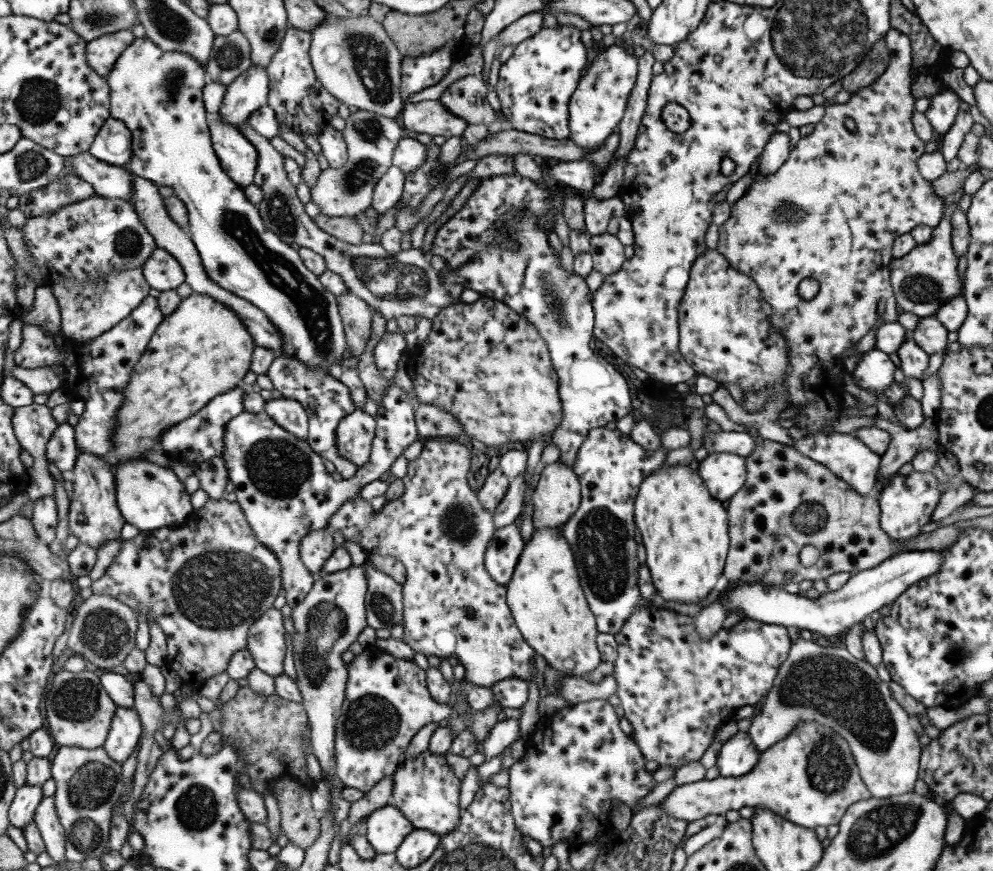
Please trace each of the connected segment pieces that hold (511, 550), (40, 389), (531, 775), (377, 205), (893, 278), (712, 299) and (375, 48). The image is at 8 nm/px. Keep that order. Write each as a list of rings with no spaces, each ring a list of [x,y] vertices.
[[[513,523],[494,530],[484,552],[484,567],[493,582],[509,582],[523,545],[520,530]]]
[[[13,365],[9,374],[15,380],[22,382],[33,395],[50,394],[52,391],[61,389],[60,376],[48,366],[29,370]]]
[[[593,699],[587,702],[581,701],[558,710],[549,718],[549,726],[545,726],[545,730],[534,730],[527,738],[524,738],[524,754],[521,754],[520,759],[518,761],[515,760],[509,767],[507,784],[508,791],[510,792],[510,813],[514,818],[514,826],[517,827],[517,830],[520,830],[523,837],[528,836],[533,840],[537,840],[542,847],[549,846],[550,848],[556,842],[565,842],[570,850],[575,850],[575,848],[579,848],[582,844],[592,841],[608,830],[609,812],[613,800],[626,804],[632,810],[654,787],[653,781],[651,781],[651,775],[653,773],[647,773],[645,769],[643,769],[643,763],[645,762],[643,755],[629,735],[625,735],[621,729],[619,729],[619,719],[620,718],[613,711],[613,706],[609,705],[606,700]]]
[[[391,165],[387,168],[375,183],[369,207],[379,215],[389,210],[401,198],[404,178],[404,172],[401,172],[396,166]]]
[[[952,202],[944,208],[941,220],[932,228],[927,242],[915,245],[905,256],[894,258],[888,264],[888,280],[892,295],[904,312],[915,316],[931,316],[942,302],[949,297],[962,294],[962,282],[957,277],[957,257],[953,254],[950,241],[951,215],[958,202]]]
[[[705,249],[692,262],[683,296],[677,305],[678,349],[683,360],[696,375],[703,375],[723,384],[737,384],[743,393],[771,389],[781,382],[790,368],[786,355],[786,338],[769,322],[772,309],[763,300],[757,285],[744,274],[729,266],[726,258],[715,249]]]
[[[368,13],[347,18],[330,18],[310,32],[310,65],[321,86],[347,106],[397,119],[404,101],[400,97],[402,56],[384,33],[382,23]]]

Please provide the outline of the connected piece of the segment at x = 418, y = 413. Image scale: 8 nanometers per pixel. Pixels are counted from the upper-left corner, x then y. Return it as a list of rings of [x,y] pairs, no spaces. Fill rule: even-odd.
[[[419,404],[414,412],[414,426],[418,438],[422,440],[449,438],[458,443],[467,442],[461,423],[443,409],[433,405]]]

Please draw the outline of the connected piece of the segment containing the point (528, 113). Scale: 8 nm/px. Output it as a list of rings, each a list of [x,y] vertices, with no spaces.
[[[573,25],[541,27],[535,34],[519,42],[509,59],[499,66],[495,94],[500,112],[511,128],[561,140],[569,136],[568,102],[583,71],[587,67],[587,50]]]

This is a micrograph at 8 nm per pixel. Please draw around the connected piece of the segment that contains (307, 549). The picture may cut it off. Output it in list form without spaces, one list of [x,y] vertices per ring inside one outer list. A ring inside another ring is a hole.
[[[326,527],[305,535],[299,541],[299,558],[303,566],[314,577],[322,570],[323,563],[334,549],[332,534],[332,530]]]

